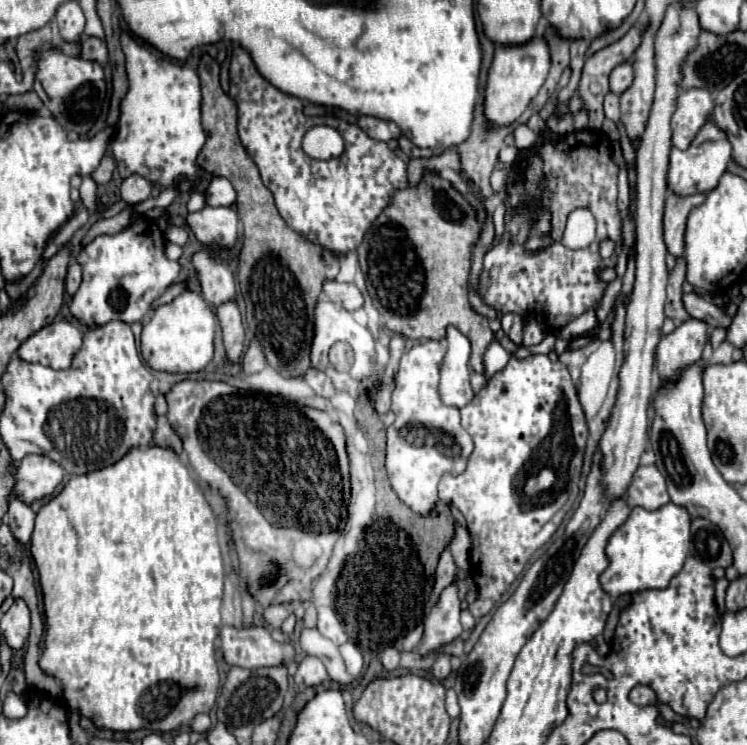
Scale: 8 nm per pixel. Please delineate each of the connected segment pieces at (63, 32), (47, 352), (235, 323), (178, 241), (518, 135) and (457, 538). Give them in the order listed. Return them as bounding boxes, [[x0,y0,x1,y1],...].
[[55,1,85,43],[19,321,83,369],[217,301,245,363],[164,225,189,245],[513,125,539,149],[447,523,471,569]]

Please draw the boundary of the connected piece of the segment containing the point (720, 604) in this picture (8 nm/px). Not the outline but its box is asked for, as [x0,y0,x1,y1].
[715,577,729,615]

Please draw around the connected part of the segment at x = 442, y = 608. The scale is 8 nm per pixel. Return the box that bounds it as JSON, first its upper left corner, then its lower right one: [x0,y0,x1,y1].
[417,581,463,655]

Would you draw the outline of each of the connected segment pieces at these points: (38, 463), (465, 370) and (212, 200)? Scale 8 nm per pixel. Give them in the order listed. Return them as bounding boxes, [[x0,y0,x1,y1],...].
[[13,455,65,505],[439,327,473,407],[205,177,235,207]]

